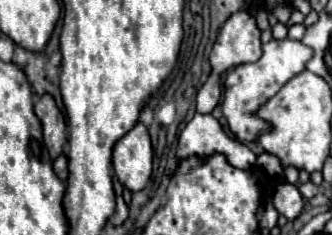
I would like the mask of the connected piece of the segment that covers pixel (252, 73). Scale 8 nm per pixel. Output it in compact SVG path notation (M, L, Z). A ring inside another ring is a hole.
M272 39L262 47L262 57L256 63L238 65L228 71L224 81L224 101L222 111L228 121L228 127L236 139L242 143L258 141L260 135L268 133L272 127L264 119L260 119L256 113L258 109L268 103L292 77L302 73L306 69L306 63L312 59L312 49L302 45L300 41L292 39Z

